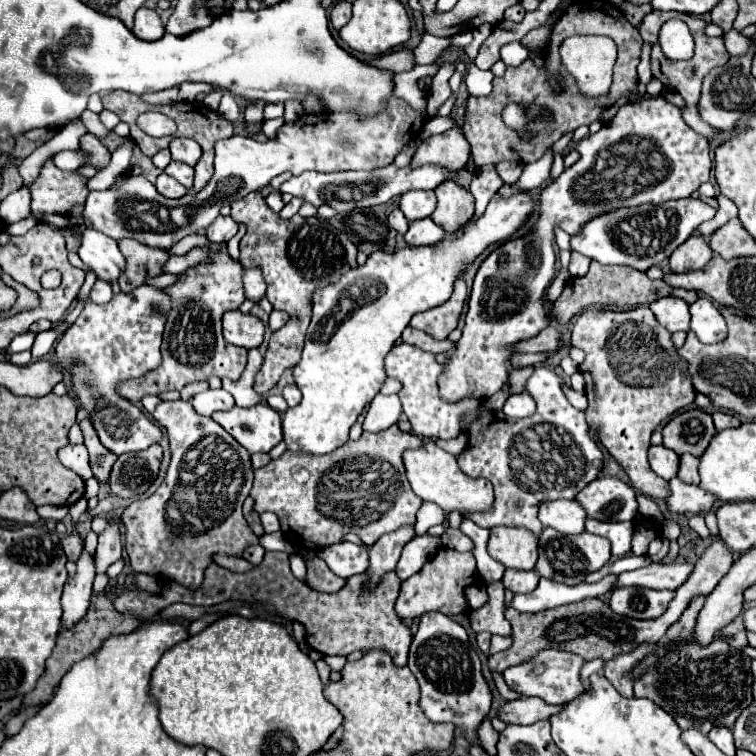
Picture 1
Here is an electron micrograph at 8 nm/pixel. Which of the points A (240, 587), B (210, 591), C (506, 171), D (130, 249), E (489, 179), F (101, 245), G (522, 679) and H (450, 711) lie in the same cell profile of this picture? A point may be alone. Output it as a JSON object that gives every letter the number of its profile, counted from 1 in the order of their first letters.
{"A":1,"B":1,"C":2,"D":3,"E":4,"F":5,"G":6,"H":7}

